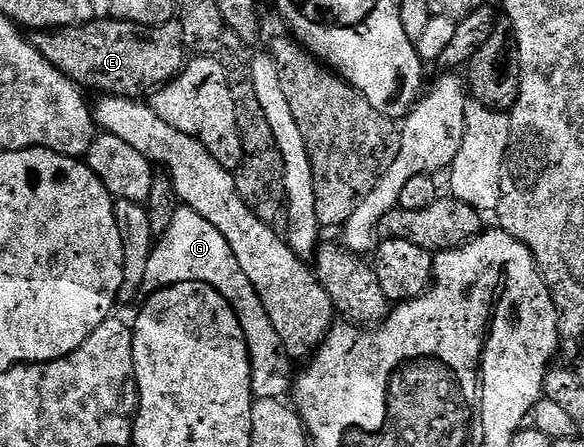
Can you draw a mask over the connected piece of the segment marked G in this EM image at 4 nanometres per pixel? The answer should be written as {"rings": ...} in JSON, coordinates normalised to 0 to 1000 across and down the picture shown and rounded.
{"rings":[[[307,463],[295,490],[295,503],[286,521],[257,559],[253,600],[247,604],[247,633],[241,653],[255,660],[272,655],[308,633],[341,629],[360,638],[404,696],[411,714],[411,732],[421,752],[421,774],[428,787],[428,828],[432,830],[432,875],[440,893],[483,893],[498,877],[500,810],[490,796],[479,754],[466,732],[452,680],[445,673],[438,649],[413,606],[390,537],[356,492],[346,488],[336,472]]]}

